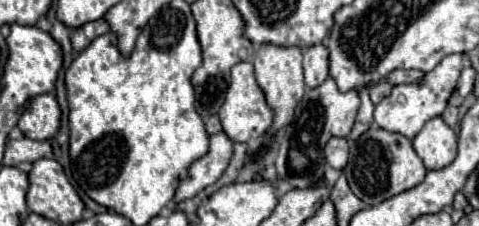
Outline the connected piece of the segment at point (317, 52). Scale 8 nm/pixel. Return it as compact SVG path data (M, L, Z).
M320 43L304 49L302 53L304 53L306 85L314 89L316 85L322 85L328 79L328 49Z

